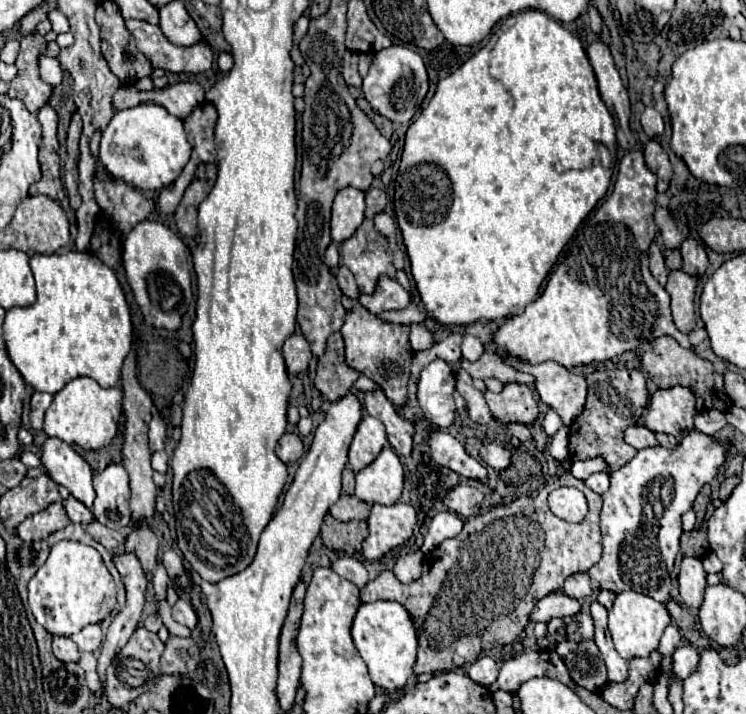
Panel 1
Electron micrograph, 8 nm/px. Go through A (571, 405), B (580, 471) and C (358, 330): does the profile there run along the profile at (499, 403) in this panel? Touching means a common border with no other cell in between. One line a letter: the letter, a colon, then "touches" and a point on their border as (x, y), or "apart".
A: touches (535, 393)
B: apart
C: apart

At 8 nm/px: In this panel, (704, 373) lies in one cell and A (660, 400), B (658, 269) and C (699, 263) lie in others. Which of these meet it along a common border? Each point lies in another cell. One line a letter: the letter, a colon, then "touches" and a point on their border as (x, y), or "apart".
A: touches (679, 385)
B: apart
C: apart

